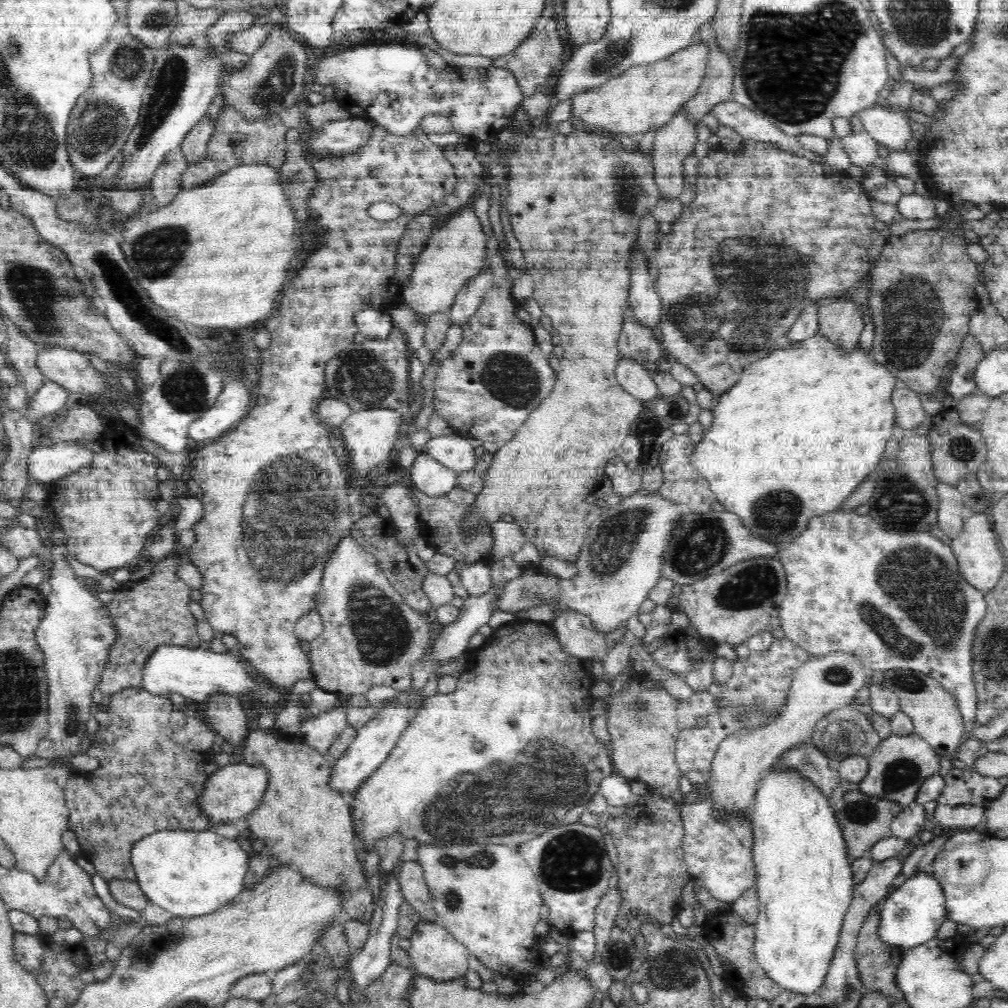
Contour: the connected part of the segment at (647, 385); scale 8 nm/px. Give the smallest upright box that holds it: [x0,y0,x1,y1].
[615,358,662,403]

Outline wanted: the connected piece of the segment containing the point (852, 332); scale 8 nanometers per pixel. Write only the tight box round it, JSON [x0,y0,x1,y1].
[820,295,865,350]

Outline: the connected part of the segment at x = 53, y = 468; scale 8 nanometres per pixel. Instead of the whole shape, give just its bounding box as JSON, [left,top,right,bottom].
[29,440,94,485]

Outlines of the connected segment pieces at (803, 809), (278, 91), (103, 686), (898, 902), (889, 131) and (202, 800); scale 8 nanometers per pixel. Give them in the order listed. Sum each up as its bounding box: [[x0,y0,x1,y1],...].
[[750,766,853,995],[220,25,308,122],[98,549,201,696],[878,871,947,952],[857,103,912,150],[197,763,268,827]]

